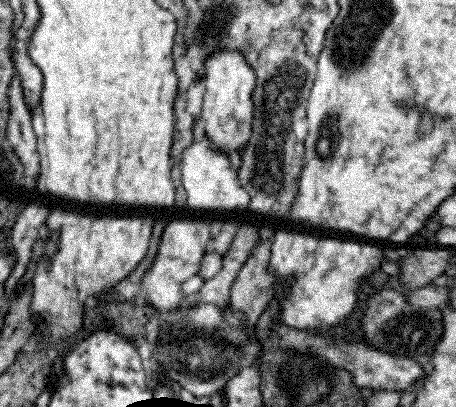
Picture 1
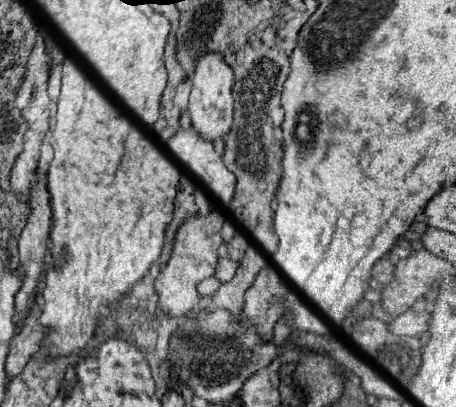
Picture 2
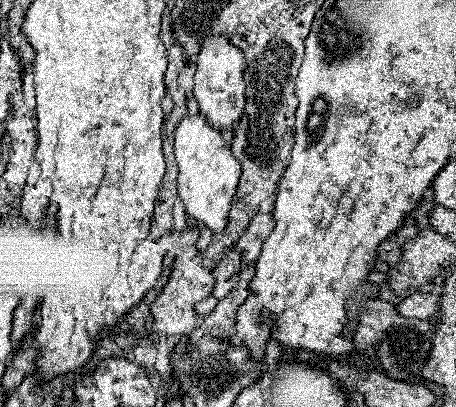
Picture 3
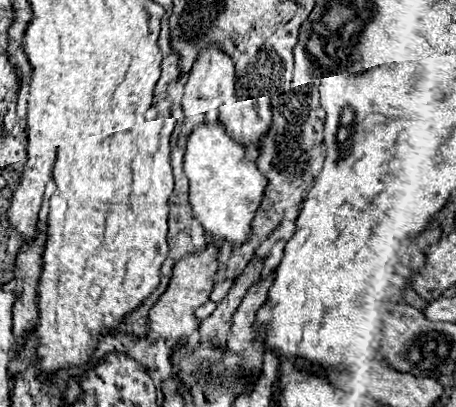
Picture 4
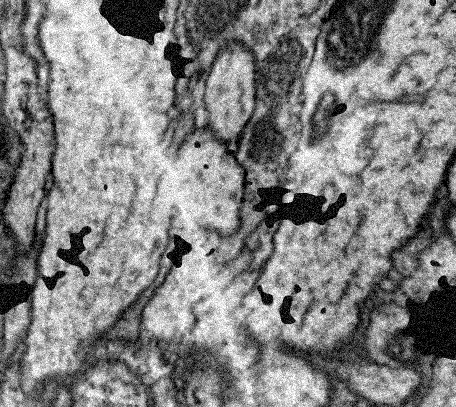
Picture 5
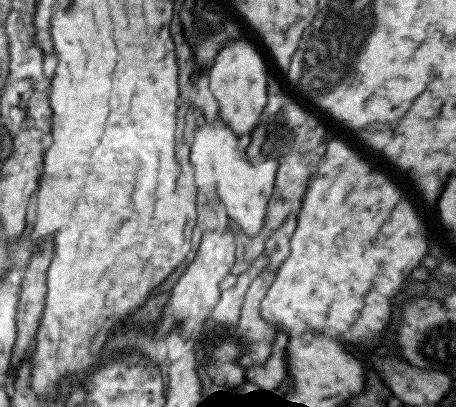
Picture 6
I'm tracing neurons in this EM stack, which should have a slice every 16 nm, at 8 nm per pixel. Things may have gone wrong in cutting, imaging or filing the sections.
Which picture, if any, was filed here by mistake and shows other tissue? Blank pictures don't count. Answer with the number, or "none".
none

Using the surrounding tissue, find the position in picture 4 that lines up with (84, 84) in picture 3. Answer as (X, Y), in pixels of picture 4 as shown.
(76, 101)

